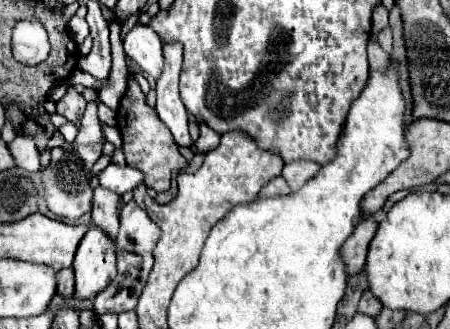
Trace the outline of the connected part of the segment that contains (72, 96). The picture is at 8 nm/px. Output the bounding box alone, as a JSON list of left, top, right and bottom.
[56,84,86,130]

